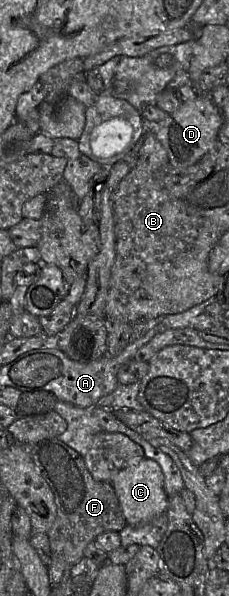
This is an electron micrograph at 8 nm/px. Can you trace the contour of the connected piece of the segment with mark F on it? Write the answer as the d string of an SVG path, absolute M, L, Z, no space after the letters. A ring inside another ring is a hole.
M57 438L41 440L33 446L25 446L33 463L53 493L57 514L53 525L47 532L51 553L62 556L70 565L75 565L84 557L86 546L95 541L96 537L104 532L120 532L127 522L120 507L117 495L109 482L101 482L93 478L86 467L85 460L77 451Z

